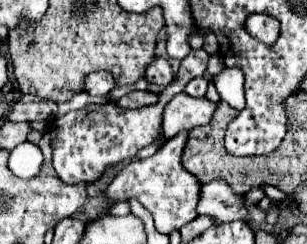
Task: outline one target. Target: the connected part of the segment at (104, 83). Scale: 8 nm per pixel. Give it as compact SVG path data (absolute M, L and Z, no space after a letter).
M95 71L95 73L85 77L83 91L93 95L93 97L107 95L111 89L115 89L115 79L113 79L113 75L109 71Z

